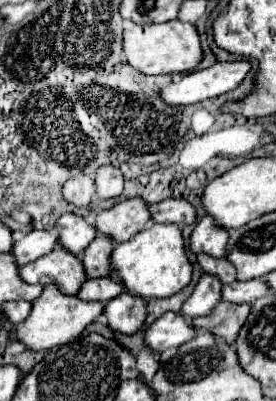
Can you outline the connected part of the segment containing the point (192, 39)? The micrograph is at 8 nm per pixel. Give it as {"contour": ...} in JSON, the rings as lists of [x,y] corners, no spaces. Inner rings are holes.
{"contour":[[[172,20],[166,24],[138,26],[132,24],[124,32],[124,54],[136,70],[142,74],[172,74],[172,72],[192,72],[204,58],[200,34],[194,24]]]}

